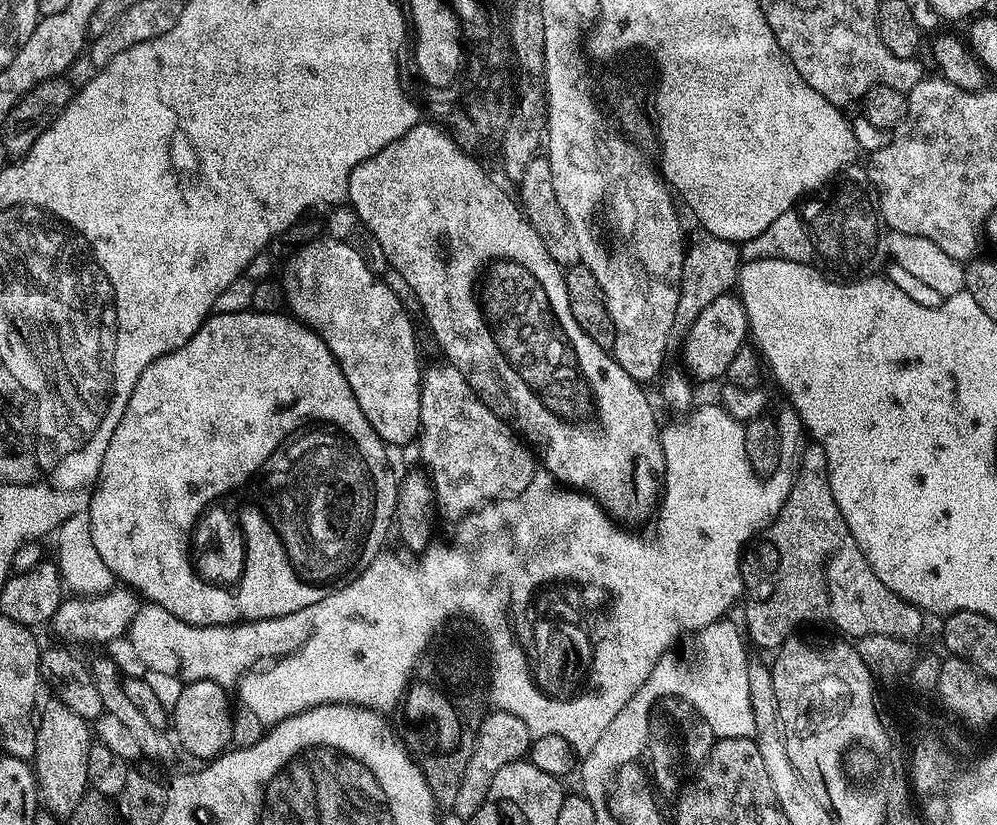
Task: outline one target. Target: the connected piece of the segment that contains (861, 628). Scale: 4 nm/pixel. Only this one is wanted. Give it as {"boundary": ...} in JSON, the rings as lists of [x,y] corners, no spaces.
{"boundary":[[[809,442],[806,450],[800,453],[800,467],[792,477],[792,489],[772,525],[776,528],[776,544],[780,544],[780,552],[784,555],[784,573],[780,575],[780,588],[776,588],[776,596],[772,596],[768,604],[760,604],[760,608],[752,608],[752,612],[742,612],[743,627],[753,645],[756,643],[766,650],[772,650],[777,640],[784,639],[792,625],[810,619],[836,620],[833,629],[848,638],[886,635],[907,642],[923,630],[925,613],[915,604],[894,594],[894,590],[890,590],[890,586],[886,586],[886,582],[874,574],[854,534],[850,534],[850,526],[846,526],[846,518],[842,518],[842,510],[838,510],[838,502],[834,502],[826,450],[822,450],[820,444]]]}

